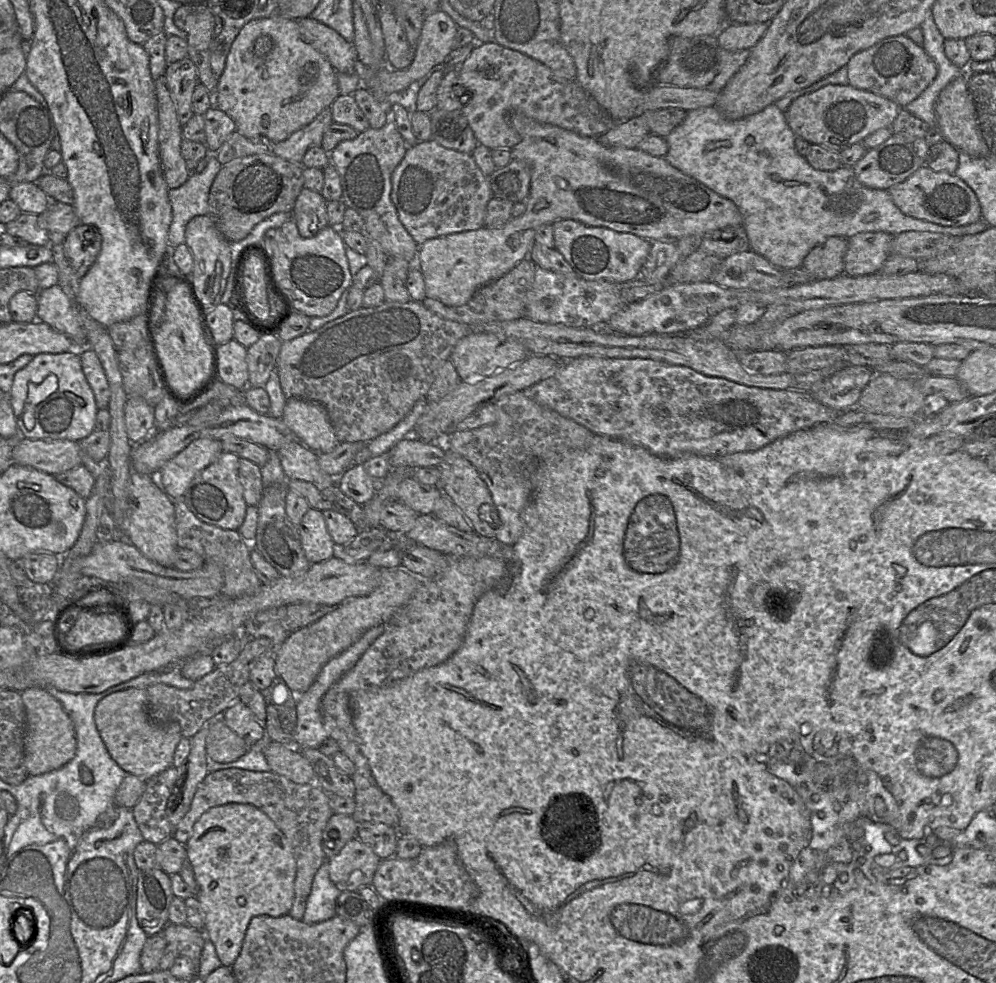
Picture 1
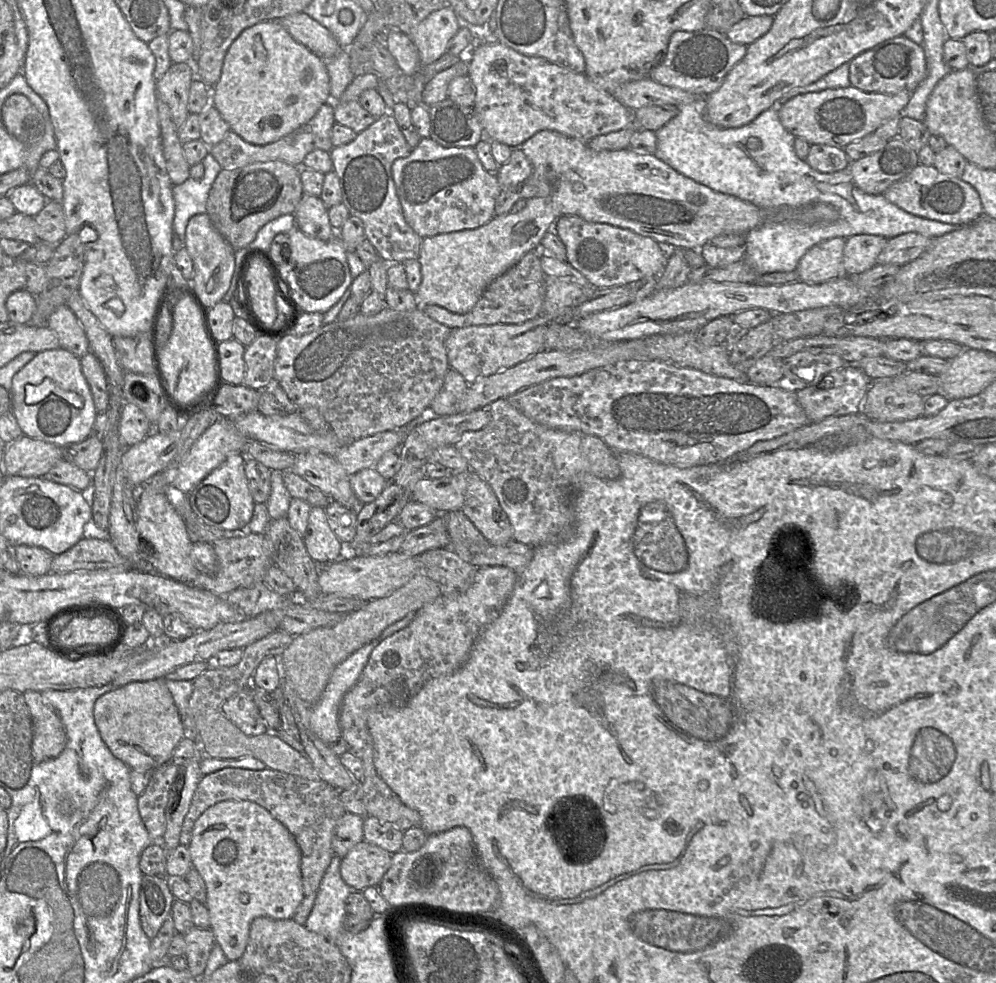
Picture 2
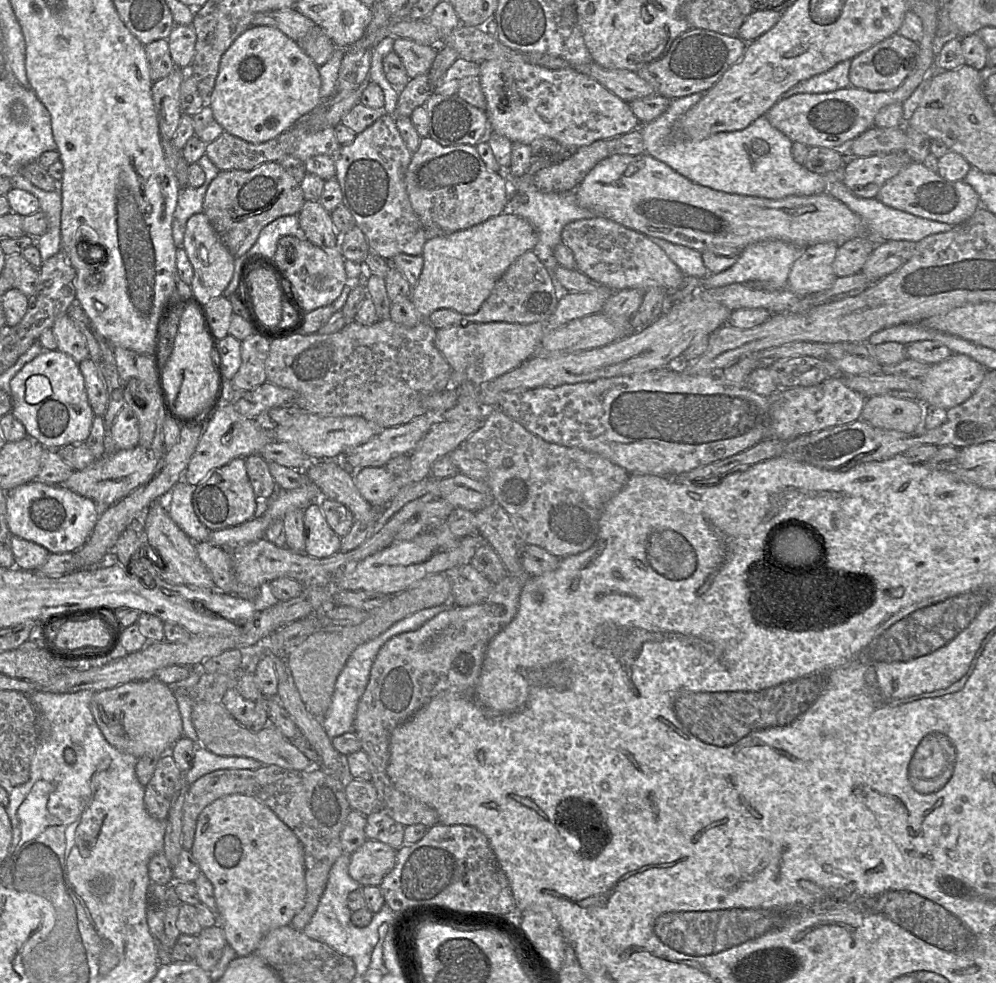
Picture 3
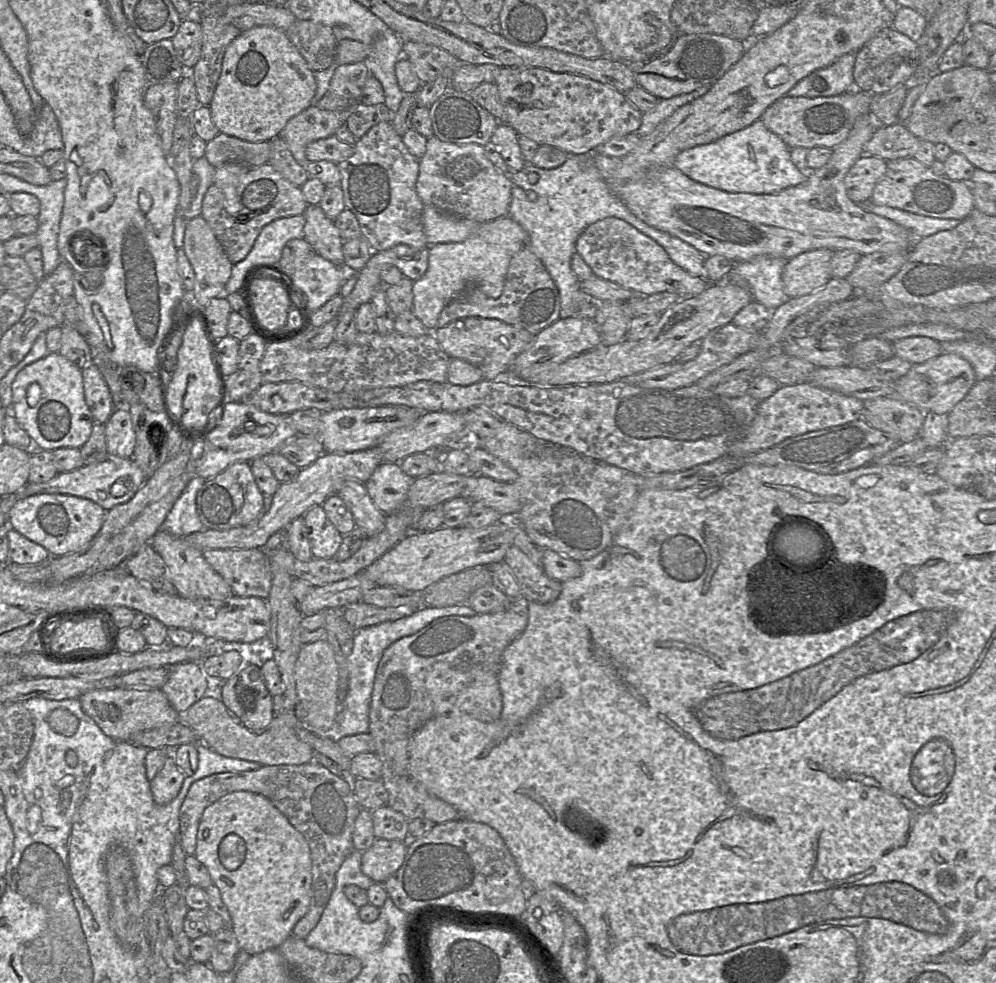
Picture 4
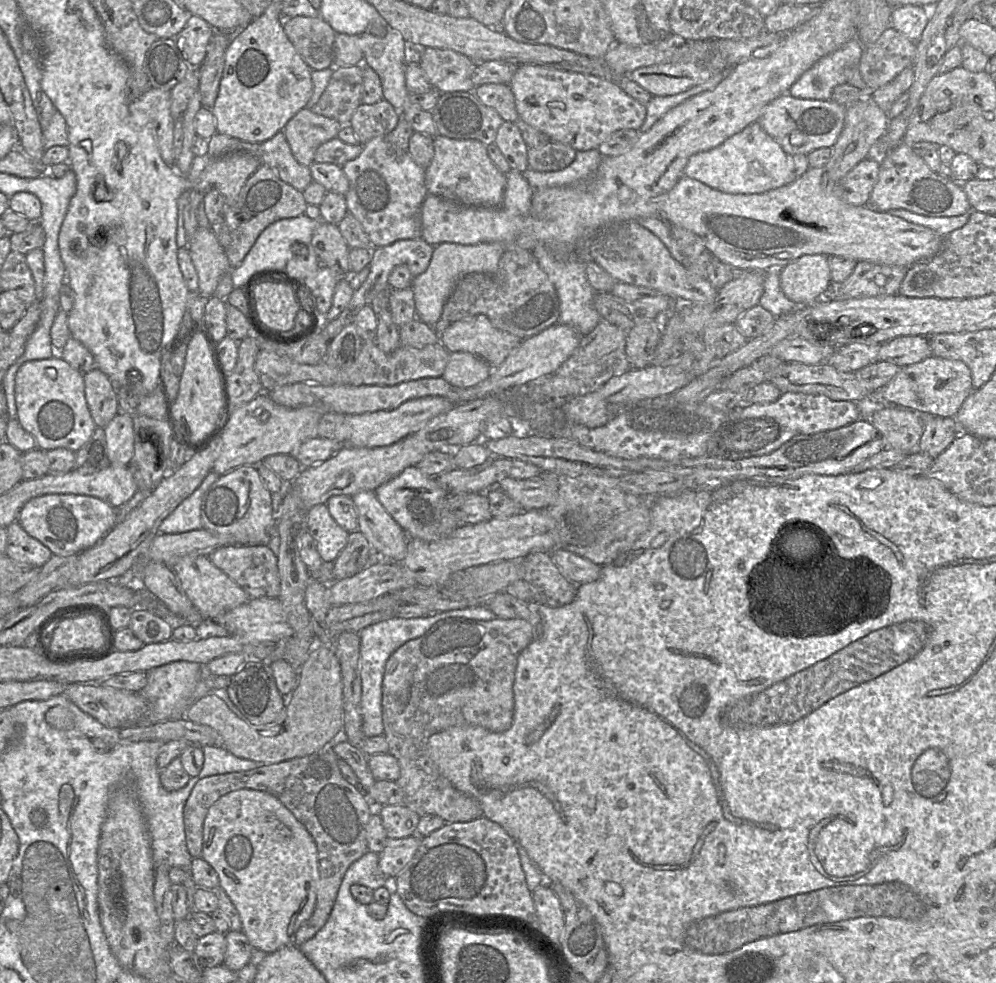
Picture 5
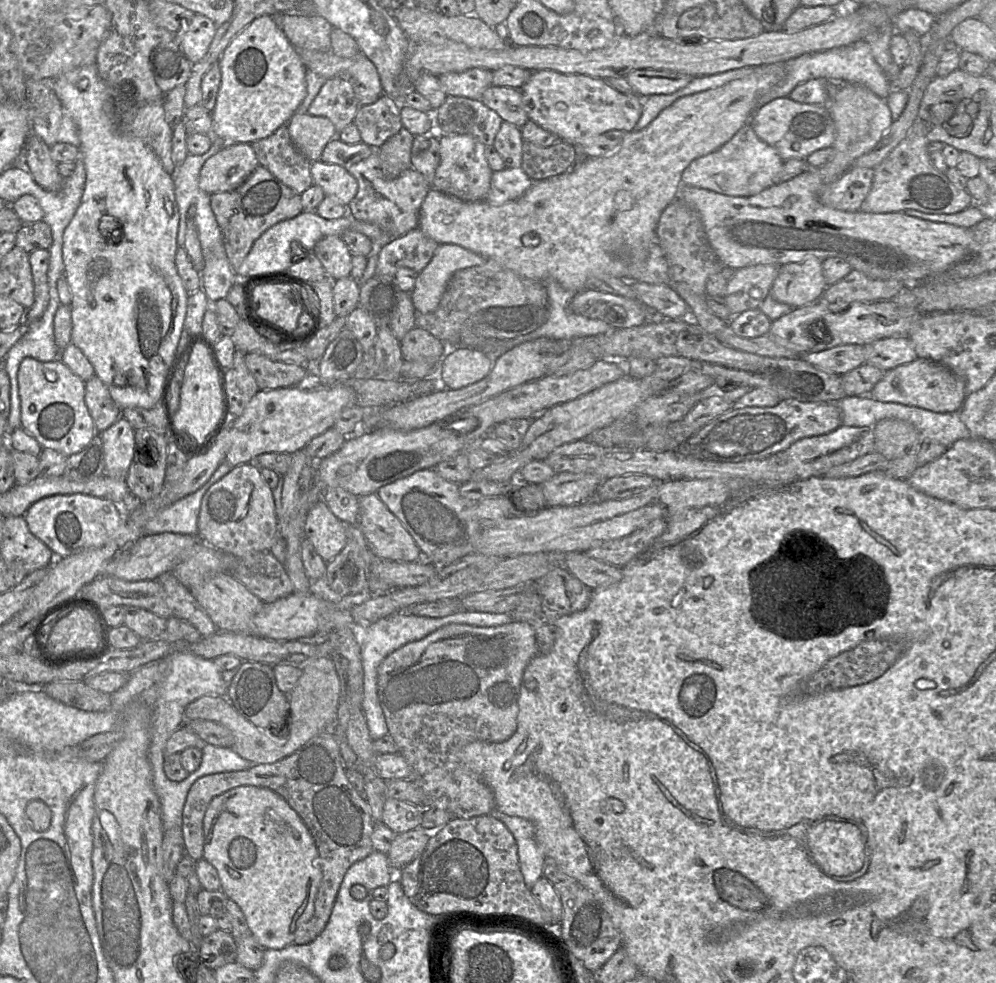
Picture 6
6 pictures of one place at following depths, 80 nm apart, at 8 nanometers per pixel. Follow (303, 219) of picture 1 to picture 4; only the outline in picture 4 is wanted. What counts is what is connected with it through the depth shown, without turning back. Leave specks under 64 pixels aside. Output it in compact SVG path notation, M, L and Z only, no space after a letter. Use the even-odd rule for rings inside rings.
M308 205L303 216L304 239L313 251L338 266L343 265L343 239L334 220L326 216L319 205Z

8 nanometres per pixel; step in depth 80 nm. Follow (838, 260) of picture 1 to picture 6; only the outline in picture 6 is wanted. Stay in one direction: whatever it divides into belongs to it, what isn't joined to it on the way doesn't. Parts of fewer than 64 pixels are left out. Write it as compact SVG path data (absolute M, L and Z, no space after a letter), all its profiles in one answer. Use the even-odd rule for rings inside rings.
M812 257L779 266L770 295L780 303L799 308L816 302L826 287L821 260Z

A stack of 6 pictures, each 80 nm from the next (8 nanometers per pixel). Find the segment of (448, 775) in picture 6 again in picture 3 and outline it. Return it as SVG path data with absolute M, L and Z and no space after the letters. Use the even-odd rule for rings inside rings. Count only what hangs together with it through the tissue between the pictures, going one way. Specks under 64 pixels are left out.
M508 574L492 585L490 594L483 602L471 606L454 605L451 609L434 616L419 629L394 636L381 647L373 662L368 684L357 706L353 732L361 742L361 749L369 758L371 782L377 790L380 809L385 810L404 826L424 824L431 828L439 822L439 817L432 807L399 791L387 775L391 734L395 728L409 720L440 693L473 691L479 680L490 641L513 620L517 613L522 585L521 578Z

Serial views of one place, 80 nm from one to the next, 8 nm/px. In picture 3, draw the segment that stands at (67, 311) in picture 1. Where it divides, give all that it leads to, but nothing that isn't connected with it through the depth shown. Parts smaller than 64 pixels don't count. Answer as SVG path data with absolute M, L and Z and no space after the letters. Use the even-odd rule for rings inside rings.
M67 313L58 317L50 330L55 335L59 351L71 356L78 364L89 357L84 335Z

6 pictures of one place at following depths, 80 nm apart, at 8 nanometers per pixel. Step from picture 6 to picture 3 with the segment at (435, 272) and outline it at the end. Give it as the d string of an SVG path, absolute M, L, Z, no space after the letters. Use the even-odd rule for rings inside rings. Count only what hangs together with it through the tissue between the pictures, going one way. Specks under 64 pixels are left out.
M509 210L465 230L430 235L423 247L423 269L417 284L413 287L411 300L425 321L428 321L430 315L438 309L473 314L489 297L496 282L510 265L525 252L533 250L537 242L538 233L533 225Z

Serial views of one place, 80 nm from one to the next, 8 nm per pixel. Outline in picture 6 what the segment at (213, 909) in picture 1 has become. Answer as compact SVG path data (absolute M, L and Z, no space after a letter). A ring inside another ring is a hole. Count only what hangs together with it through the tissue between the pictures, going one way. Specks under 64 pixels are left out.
M239 786L212 800L203 828L203 858L217 869L221 890L240 907L251 935L265 949L280 950L292 944L297 929L314 914L323 877L317 845L299 814L282 796L269 788Z

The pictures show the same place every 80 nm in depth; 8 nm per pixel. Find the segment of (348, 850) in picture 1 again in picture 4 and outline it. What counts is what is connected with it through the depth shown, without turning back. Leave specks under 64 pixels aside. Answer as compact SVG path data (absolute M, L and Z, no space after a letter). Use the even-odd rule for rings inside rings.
M376 838L373 845L369 849L363 851L362 871L374 882L384 883L402 866L407 850L408 841Z

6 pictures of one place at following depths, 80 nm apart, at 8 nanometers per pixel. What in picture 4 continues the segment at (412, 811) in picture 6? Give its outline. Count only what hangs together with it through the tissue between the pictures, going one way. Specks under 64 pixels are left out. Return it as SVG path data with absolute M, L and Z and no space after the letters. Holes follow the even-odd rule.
M388 805L372 812L376 838L409 841L409 825L412 820Z

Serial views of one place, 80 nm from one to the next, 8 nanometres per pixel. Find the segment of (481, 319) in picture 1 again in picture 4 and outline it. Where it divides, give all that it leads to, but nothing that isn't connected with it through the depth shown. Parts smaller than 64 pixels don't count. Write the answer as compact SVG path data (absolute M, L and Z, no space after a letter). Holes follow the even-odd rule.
M524 247L519 252L517 252L510 260L505 283L504 283L503 292L498 298L496 299L490 298L487 295L485 295L482 291L480 291L478 288L473 287L473 286L469 287L462 295L460 295L459 297L451 301L441 311L439 318L438 318L438 322L437 322L437 328L443 328L447 326L449 323L456 321L458 319L463 319L463 318L468 318L468 317L480 317L480 318L485 318L485 319L496 319L506 324L513 325L517 328L525 329L529 331L530 333L536 335L540 331L542 331L543 329L545 329L546 327L550 326L551 324L555 323L557 320L560 319L560 309L561 309L561 299L560 299L559 291L555 285L555 282L551 278L550 274L548 273L547 269L545 268L541 260L528 247Z

